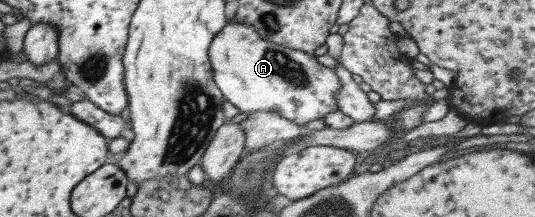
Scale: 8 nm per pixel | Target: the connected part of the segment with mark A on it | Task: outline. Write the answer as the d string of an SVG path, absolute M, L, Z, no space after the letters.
M227 21L207 48L212 78L227 102L239 112L275 110L297 126L337 110L334 94L339 79L334 70L319 64L312 54L263 40L251 24Z

